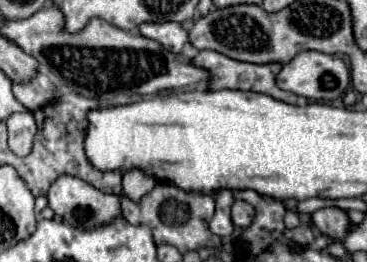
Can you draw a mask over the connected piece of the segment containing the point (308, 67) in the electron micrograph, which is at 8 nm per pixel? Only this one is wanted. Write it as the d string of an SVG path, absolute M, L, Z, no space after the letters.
M301 51L289 63L285 63L277 75L277 85L281 89L315 101L329 101L341 97L349 89L349 83L351 83L351 75L343 59L339 55L327 55L319 51Z

